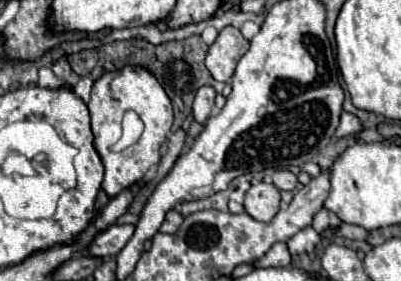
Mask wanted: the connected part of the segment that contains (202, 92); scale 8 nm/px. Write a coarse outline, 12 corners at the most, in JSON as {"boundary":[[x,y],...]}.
{"boundary":[[210,85],[198,89],[192,113],[204,123],[214,109],[216,91]]}

